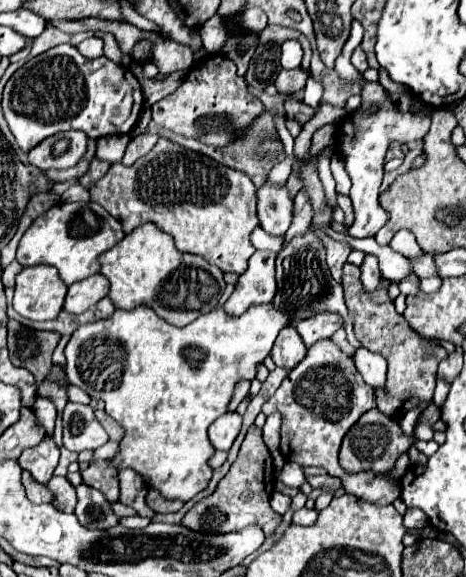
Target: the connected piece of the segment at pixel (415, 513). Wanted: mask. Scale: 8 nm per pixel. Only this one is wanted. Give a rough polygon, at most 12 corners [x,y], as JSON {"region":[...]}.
{"region":[[409,508],[405,528],[425,528],[429,524],[423,512]]}

